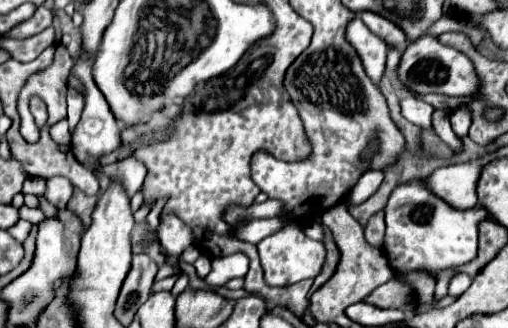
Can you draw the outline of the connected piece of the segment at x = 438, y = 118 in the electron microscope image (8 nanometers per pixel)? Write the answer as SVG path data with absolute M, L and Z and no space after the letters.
M435 111L433 117L431 117L431 123L433 123L433 129L435 129L435 133L441 137L443 143L447 143L447 145L449 145L451 149L455 149L455 151L461 149L461 141L459 141L459 137L453 133L453 129L451 129L451 125L449 125L447 113Z

